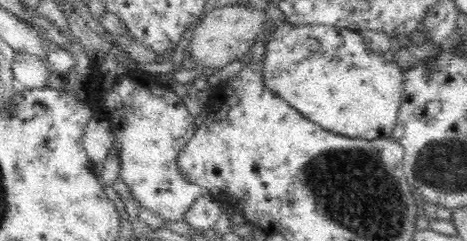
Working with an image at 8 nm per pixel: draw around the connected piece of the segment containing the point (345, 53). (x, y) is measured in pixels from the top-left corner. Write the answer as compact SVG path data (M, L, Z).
M287 21L277 23L273 29L265 30L265 53L262 60L263 72L262 79L264 85L270 88L275 94L278 94L285 102L296 108L307 120L317 123L321 128L337 135L347 136L355 139L377 140L379 138L389 139L392 137L397 124L401 98L403 94L404 75L402 68L396 63L395 59L387 54L379 54L368 49L364 43L361 33L349 30L347 28L337 28L335 26L325 26L316 24L294 25Z

